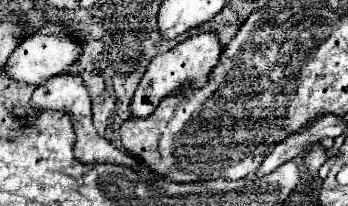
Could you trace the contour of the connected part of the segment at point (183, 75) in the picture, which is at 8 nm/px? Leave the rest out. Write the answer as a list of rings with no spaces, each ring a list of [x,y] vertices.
[[[202,33],[202,35],[194,35],[190,39],[186,39],[184,43],[176,45],[174,49],[166,51],[166,53],[160,53],[156,55],[142,81],[138,83],[136,91],[134,91],[134,97],[130,101],[130,111],[132,111],[132,117],[146,117],[146,115],[152,115],[154,109],[158,107],[158,103],[170,95],[170,93],[176,93],[180,91],[180,87],[200,87],[208,81],[212,69],[218,65],[218,59],[220,59],[220,53],[222,53],[222,47],[220,47],[220,41],[216,35],[212,33]]]

